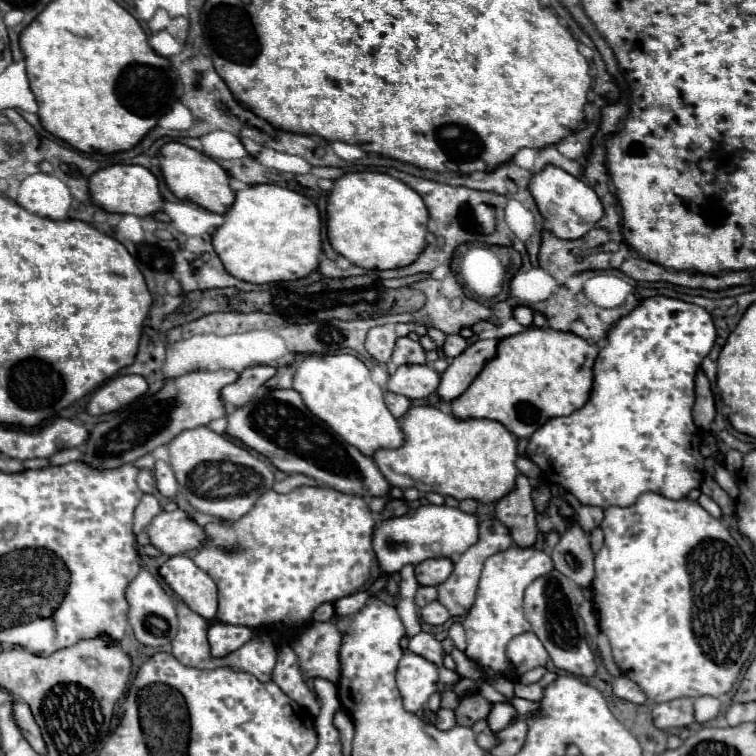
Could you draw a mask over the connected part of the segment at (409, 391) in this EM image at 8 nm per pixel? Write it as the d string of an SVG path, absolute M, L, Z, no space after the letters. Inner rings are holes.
M404 364L390 376L386 390L394 394L402 394L410 400L428 398L440 384L440 376L430 366L420 364Z

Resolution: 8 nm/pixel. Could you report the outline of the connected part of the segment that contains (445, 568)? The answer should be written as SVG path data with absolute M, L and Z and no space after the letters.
M448 558L424 560L416 566L414 572L416 572L416 580L420 586L438 586L450 576L452 562Z

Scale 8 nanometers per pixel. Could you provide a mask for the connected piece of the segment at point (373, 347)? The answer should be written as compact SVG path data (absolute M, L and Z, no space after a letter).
M392 324L376 326L366 336L366 350L380 364L388 364L390 362L390 356L392 356L392 350L394 350L396 338L398 336L396 336Z

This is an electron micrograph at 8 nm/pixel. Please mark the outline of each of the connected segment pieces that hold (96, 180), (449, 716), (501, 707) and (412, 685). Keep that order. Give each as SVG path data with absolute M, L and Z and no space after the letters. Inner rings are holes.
M114 164L94 172L88 180L90 196L96 206L106 212L116 214L134 214L134 216L154 216L162 210L164 200L160 196L156 176L144 166L130 166L130 164Z
M440 708L438 714L436 714L436 728L438 730L452 730L456 726L456 716L454 716L454 710L446 710L446 708Z
M496 704L496 708L492 708L492 712L488 716L490 732L496 734L496 732L504 730L514 716L516 716L516 710L512 708L512 704Z
M404 652L398 664L396 684L404 698L404 708L410 712L418 712L440 688L438 666L414 652Z

